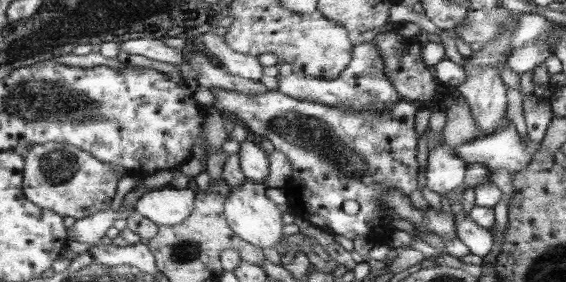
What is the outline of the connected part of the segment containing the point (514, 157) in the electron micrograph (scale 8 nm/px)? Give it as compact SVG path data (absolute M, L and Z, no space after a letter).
M513 123L500 126L488 137L478 137L453 148L466 163L480 162L490 170L506 168L509 171L524 169L533 158L533 150L522 139Z

